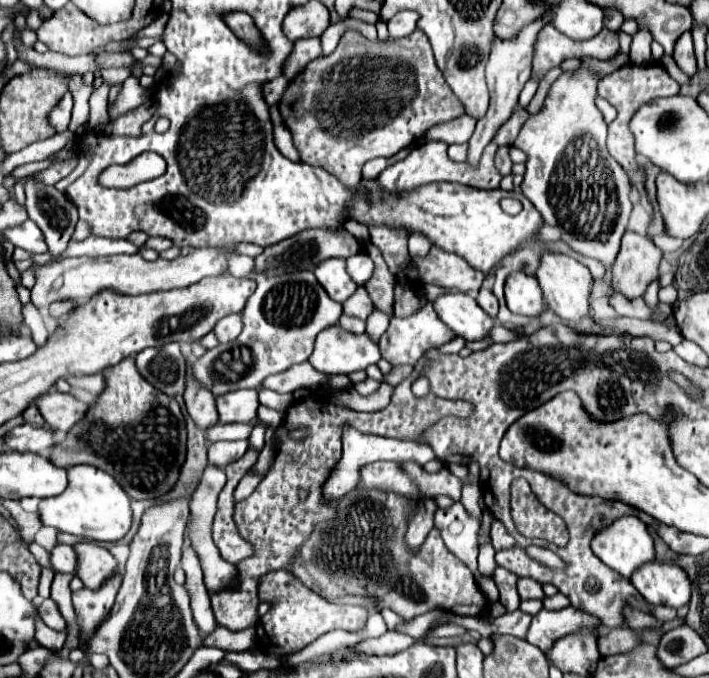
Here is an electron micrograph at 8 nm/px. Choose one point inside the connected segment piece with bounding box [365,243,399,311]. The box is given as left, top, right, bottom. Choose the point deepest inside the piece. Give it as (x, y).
(380, 287)

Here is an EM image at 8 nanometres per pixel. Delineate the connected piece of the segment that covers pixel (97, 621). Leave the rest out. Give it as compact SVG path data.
M117 573L117 577L111 577L97 591L83 587L81 591L73 593L73 607L75 607L77 623L81 627L81 635L89 637L97 631L97 627L101 625L101 621L107 617L109 609L113 607L119 585L121 585L121 575Z

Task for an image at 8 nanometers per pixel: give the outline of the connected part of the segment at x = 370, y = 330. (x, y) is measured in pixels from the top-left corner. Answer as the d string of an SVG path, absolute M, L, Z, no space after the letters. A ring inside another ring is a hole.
M373 307L373 313L369 313L367 317L367 335L371 335L377 341L385 333L391 317L393 317L391 313L383 313L377 307Z

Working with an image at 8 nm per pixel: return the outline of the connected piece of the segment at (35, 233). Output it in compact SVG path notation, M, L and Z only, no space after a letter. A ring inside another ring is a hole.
M27 219L25 223L9 229L5 235L15 247L21 247L29 253L45 253L47 251L45 239L43 239L39 227L31 219Z

